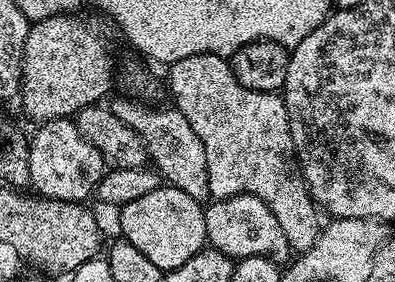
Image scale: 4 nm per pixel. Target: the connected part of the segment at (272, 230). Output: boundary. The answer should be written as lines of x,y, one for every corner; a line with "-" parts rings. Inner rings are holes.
237,194
231,198
219,198
205,207
206,241
213,249
232,259
260,256
279,264
291,261
292,251
288,236
280,229
272,208
251,194

